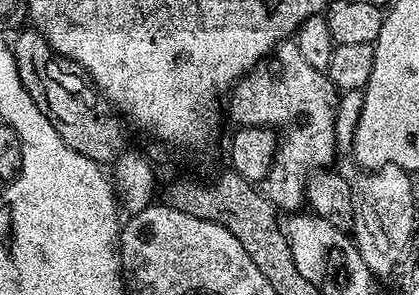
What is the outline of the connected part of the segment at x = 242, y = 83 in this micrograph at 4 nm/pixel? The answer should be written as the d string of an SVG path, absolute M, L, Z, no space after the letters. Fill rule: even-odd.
M293 41L278 43L268 57L262 59L248 75L242 77L233 86L227 104L229 103L229 115L234 119L234 124L242 127L268 127L278 125L277 123L289 123L301 115L301 124L291 128L286 135L280 136L273 164L263 184L263 193L273 202L278 212L300 212L305 203L307 177L315 170L328 168L332 164L329 162L332 161L333 154L338 154L337 130L335 129L338 98L339 92L328 75L324 71L315 69L315 65L310 65L308 61L303 61L303 53L299 53L296 42Z

